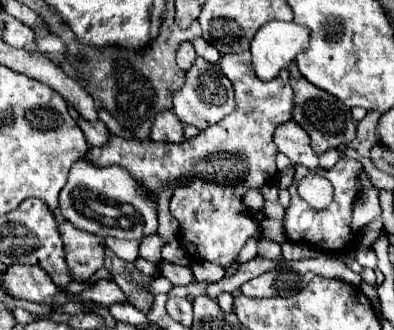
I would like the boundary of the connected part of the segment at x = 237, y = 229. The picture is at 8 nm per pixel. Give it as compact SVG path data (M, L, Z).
M248 50L222 56L220 70L232 82L236 92L236 110L230 116L180 144L152 140L138 142L110 136L106 146L92 146L88 158L98 166L126 168L134 178L140 178L152 194L160 194L168 182L186 174L190 184L174 188L170 198L170 212L180 222L180 242L192 258L202 258L226 268L236 260L246 240L260 234L258 224L242 204L242 194L276 178L278 170L274 156L278 150L272 134L278 124L292 118L292 86L288 70L282 70L270 82L260 82L252 70Z

